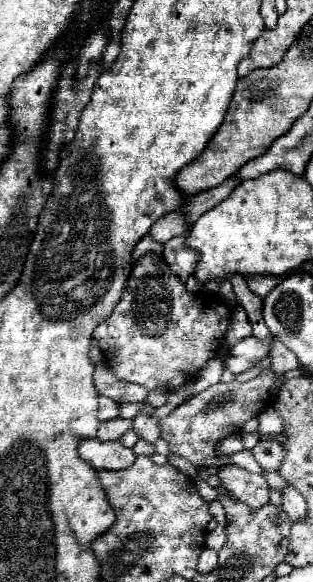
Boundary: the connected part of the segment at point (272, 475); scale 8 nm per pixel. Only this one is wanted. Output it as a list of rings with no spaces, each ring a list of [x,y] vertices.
[[[263,470],[263,478],[267,478],[267,482],[269,482],[269,486],[271,488],[275,488],[275,490],[283,490],[283,486],[285,486],[285,480],[281,478],[281,474],[277,472],[277,470]]]

